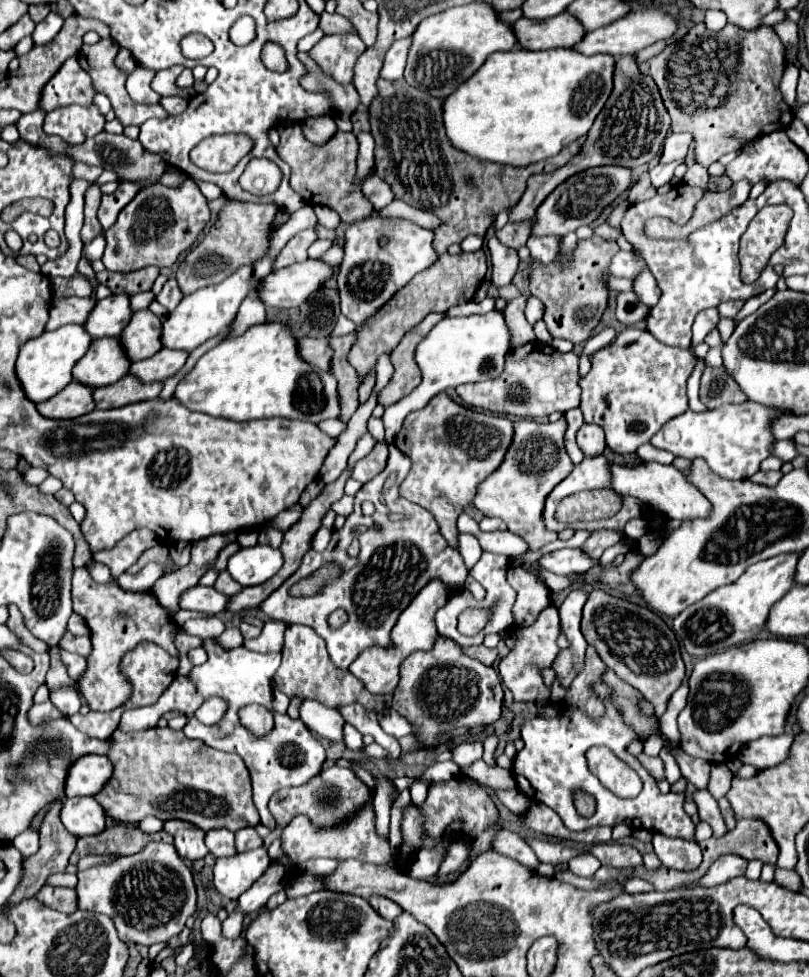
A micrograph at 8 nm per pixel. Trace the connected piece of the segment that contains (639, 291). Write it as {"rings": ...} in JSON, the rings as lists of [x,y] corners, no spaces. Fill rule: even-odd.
{"rings":[[[644,270],[644,272],[640,272],[640,274],[636,276],[636,280],[634,280],[634,292],[636,292],[636,296],[638,296],[648,308],[654,308],[654,306],[656,306],[656,302],[658,302],[658,298],[660,298],[660,290],[658,290],[658,286],[656,286],[654,276],[650,274],[650,270]]]}

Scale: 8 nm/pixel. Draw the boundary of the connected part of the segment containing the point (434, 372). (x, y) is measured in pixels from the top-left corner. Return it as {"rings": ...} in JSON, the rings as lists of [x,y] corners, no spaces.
{"rings":[[[496,310],[480,316],[474,314],[464,318],[440,320],[416,348],[416,364],[422,370],[422,384],[412,394],[404,396],[394,406],[390,406],[390,412],[382,416],[386,444],[394,442],[396,434],[402,428],[404,418],[412,410],[426,406],[428,400],[434,398],[438,392],[444,392],[446,388],[456,388],[466,382],[484,382],[498,378],[504,370],[504,358],[510,352],[510,348],[512,346],[510,346],[510,332],[506,320]]]}

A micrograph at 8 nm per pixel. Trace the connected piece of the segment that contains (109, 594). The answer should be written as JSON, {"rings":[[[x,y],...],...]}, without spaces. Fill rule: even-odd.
{"rings":[[[140,528],[130,532],[118,546],[112,550],[100,551],[100,557],[112,570],[112,578],[106,584],[98,584],[90,578],[86,568],[76,568],[72,578],[72,600],[74,600],[74,612],[80,614],[86,620],[86,626],[90,628],[90,640],[92,640],[92,654],[88,658],[88,670],[84,678],[78,682],[78,688],[82,696],[86,698],[90,710],[114,710],[122,706],[132,696],[132,684],[126,680],[126,676],[120,670],[120,660],[126,652],[136,648],[140,642],[154,642],[162,646],[170,656],[180,656],[180,652],[174,646],[174,636],[178,632],[178,624],[174,618],[158,604],[156,596],[152,592],[126,592],[118,584],[118,576],[124,574],[144,550],[158,544],[158,536],[152,530]]]}

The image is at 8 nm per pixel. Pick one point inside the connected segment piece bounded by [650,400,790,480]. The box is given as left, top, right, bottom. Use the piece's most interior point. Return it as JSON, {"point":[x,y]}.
{"point":[734,439]}

